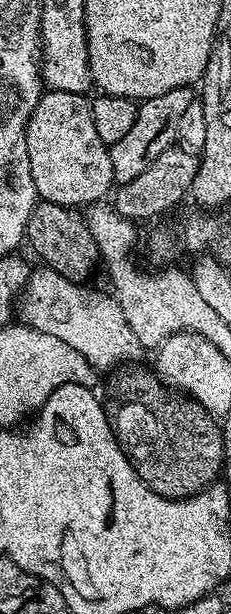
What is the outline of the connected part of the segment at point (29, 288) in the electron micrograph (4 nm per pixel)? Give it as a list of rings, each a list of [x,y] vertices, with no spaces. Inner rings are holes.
[[[49,268],[35,269],[20,295],[20,318],[25,325],[57,338],[63,347],[71,346],[98,370],[110,370],[117,362],[130,362],[144,348],[136,340],[117,297],[82,291],[77,281]]]

